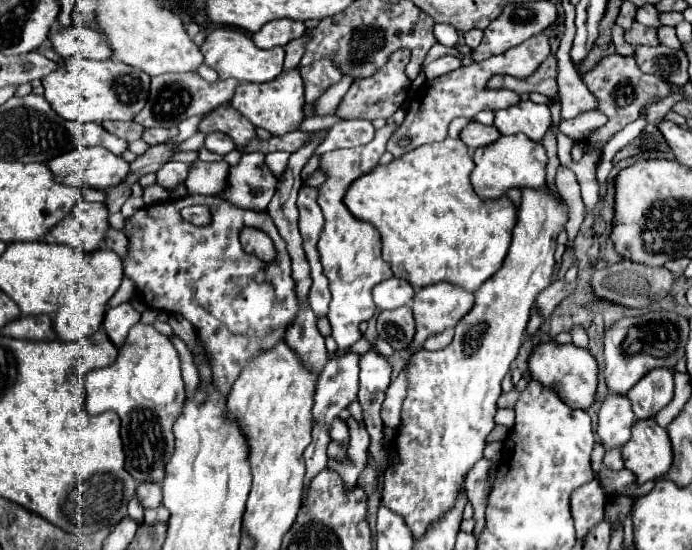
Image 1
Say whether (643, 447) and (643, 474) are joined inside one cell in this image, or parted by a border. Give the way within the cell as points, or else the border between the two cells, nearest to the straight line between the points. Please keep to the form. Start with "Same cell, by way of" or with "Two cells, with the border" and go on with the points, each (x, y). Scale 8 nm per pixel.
Same cell, by way of (643, 461)

